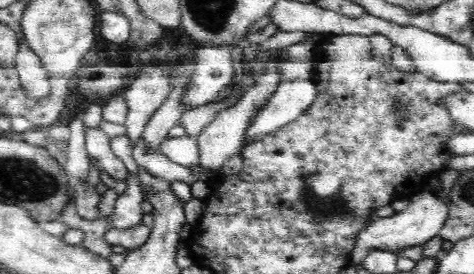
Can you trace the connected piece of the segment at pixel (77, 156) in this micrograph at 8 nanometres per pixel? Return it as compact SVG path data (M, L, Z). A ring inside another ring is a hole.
M82 117L74 119L68 125L70 137L64 146L67 162L64 167L66 176L71 175L77 180L85 181L89 174L90 155L85 147L84 122Z

